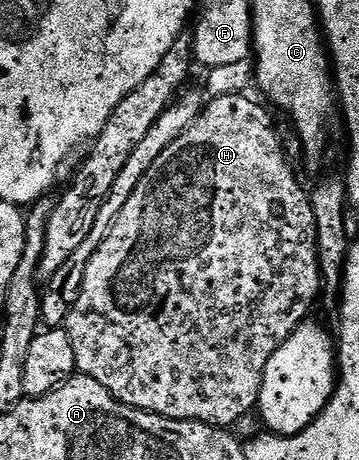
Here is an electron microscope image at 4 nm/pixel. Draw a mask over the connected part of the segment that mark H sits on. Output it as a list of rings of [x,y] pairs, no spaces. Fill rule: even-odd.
[[[226,93],[215,101],[207,100],[202,114],[155,159],[152,167],[148,167],[128,203],[124,203],[121,211],[114,216],[105,239],[84,271],[80,295],[64,326],[68,339],[72,339],[72,351],[76,351],[77,372],[83,377],[96,379],[100,387],[133,409],[143,409],[146,413],[155,413],[173,421],[202,421],[205,425],[219,427],[237,426],[238,421],[258,404],[268,359],[272,359],[274,352],[311,316],[310,308],[318,293],[320,297],[322,273],[318,267],[316,223],[310,198],[307,190],[302,190],[293,167],[286,162],[274,125],[266,114],[267,106],[262,105],[238,93]]]

